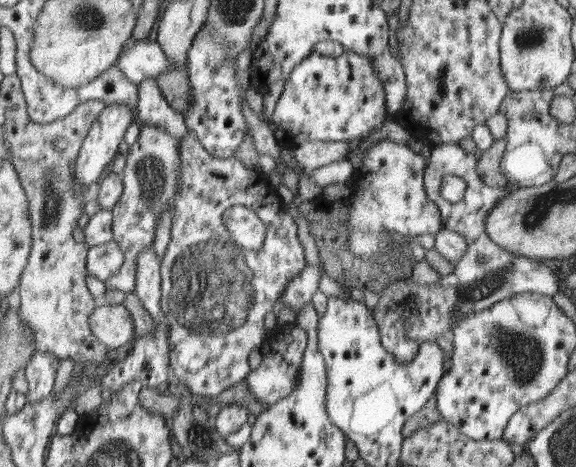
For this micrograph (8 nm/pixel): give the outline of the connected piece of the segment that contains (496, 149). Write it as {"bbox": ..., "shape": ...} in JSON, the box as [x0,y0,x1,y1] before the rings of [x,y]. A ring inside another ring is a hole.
{"bbox":[477,138,510,188],"shape":[[[505,138],[495,140],[490,148],[483,151],[482,156],[477,160],[478,173],[481,174],[486,185],[502,188],[510,187],[508,178],[501,170],[502,156],[505,155],[507,143]]]}

